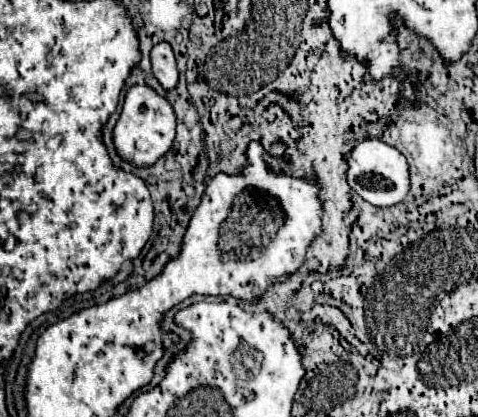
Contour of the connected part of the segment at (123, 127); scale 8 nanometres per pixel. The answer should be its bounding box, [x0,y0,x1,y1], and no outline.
[112,85,176,167]

